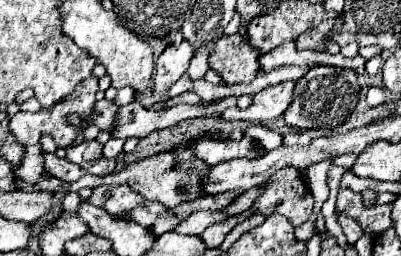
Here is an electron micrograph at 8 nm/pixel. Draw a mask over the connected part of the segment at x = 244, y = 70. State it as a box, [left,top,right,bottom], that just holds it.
[208,33,258,85]

